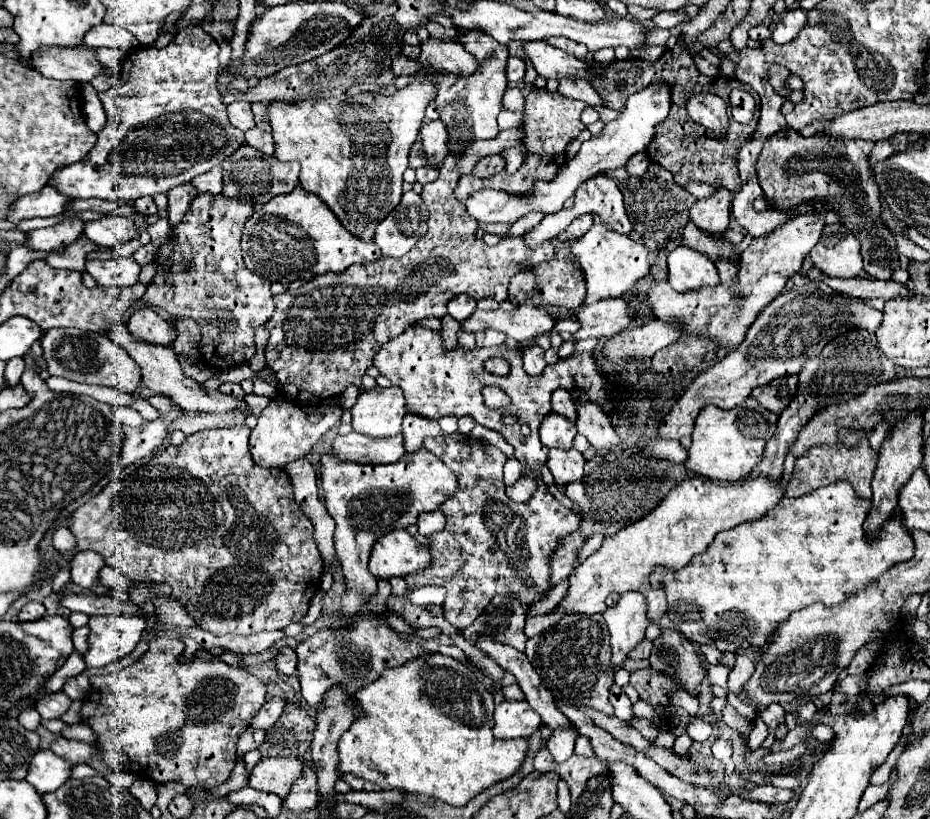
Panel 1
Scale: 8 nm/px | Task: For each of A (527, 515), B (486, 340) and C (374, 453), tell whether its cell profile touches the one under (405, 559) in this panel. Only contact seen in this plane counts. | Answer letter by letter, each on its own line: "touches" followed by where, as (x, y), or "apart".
A: touches (427, 567)
B: apart
C: apart

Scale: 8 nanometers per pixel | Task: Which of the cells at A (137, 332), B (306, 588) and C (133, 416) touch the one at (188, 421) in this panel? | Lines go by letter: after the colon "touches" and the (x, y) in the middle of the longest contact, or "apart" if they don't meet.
A: apart
B: touches (214, 428)
C: apart

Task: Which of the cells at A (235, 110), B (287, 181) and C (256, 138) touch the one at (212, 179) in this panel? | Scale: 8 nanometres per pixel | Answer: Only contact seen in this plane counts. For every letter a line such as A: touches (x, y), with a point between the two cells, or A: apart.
A: apart
B: touches (222, 177)
C: apart

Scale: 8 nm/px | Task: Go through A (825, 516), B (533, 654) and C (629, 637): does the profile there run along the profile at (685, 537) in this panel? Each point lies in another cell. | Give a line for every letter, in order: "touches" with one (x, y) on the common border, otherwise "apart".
A: touches (699, 553)
B: touches (573, 613)
C: touches (645, 600)

